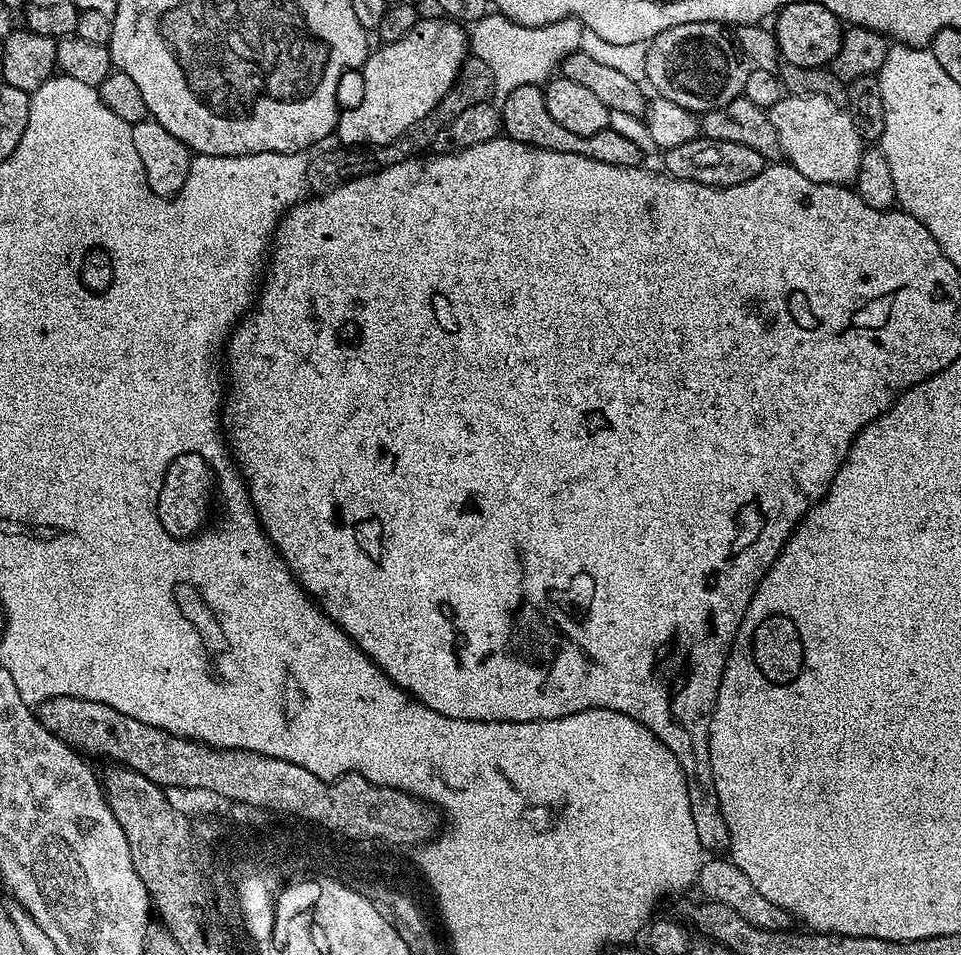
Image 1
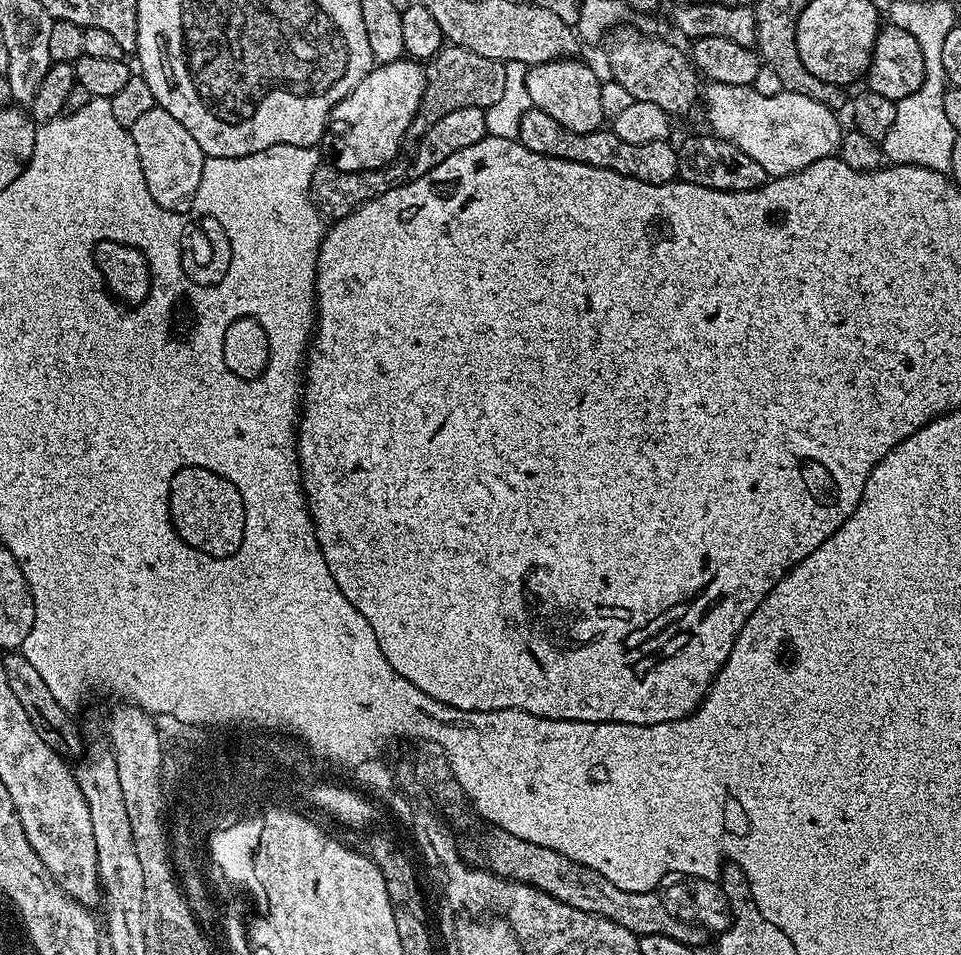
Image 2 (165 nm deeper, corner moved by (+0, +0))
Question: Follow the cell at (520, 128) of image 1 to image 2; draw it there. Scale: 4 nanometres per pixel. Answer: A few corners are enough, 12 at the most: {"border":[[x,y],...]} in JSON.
{"border":[[534,107],[518,139],[534,154],[671,184],[676,148],[611,130],[578,134]]}

